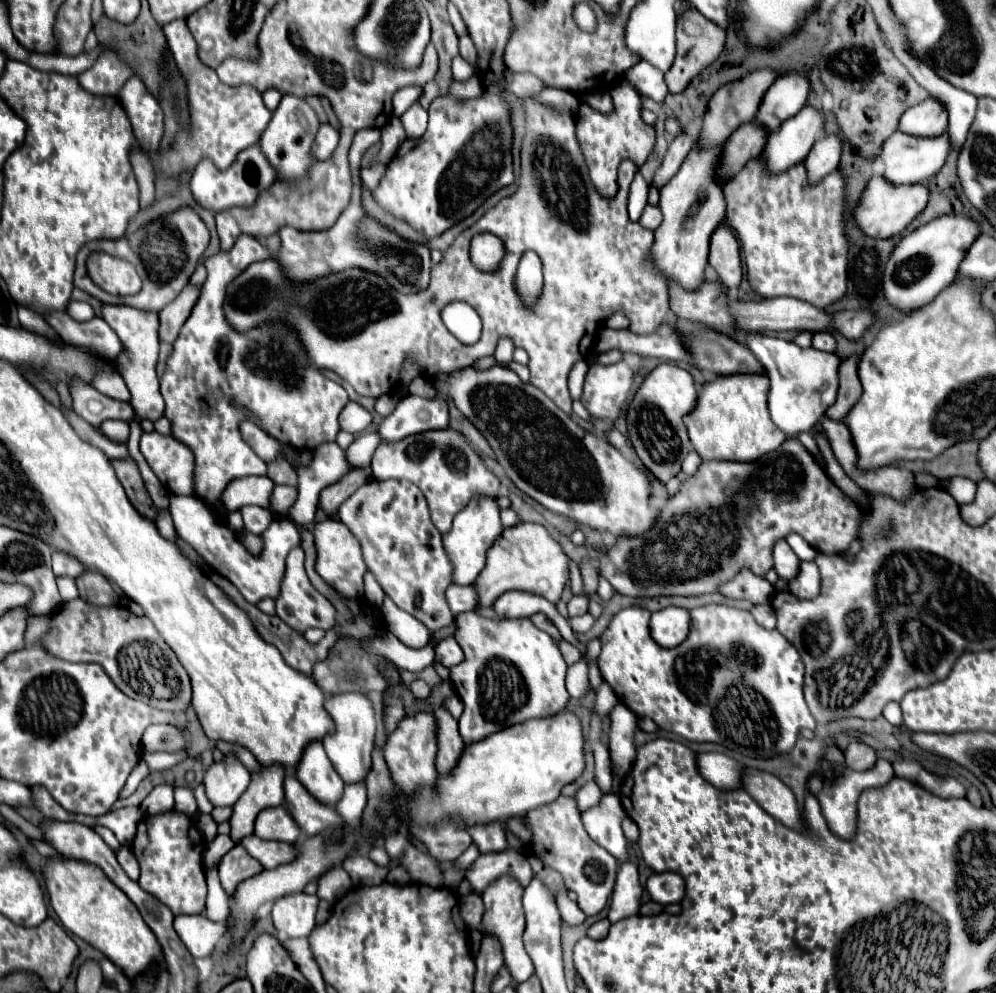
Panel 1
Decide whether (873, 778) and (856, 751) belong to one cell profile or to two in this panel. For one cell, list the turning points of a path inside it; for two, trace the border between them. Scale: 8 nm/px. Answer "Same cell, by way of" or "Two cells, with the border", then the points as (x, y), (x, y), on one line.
Two cells, with the border (847, 768), (857, 770), (858, 772), (869, 770), (870, 768), (872, 768), (874, 764), (876, 764), (880, 755)

